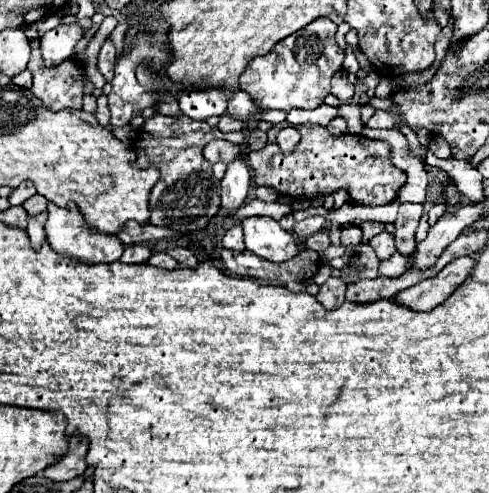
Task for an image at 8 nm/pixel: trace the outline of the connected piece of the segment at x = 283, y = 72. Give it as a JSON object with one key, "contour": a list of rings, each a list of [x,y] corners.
{"contour":[[[320,18],[302,30],[280,40],[266,56],[256,56],[240,74],[240,90],[254,98],[262,110],[312,110],[330,94],[330,80],[342,70],[344,50],[336,44],[336,24],[330,18]]]}

